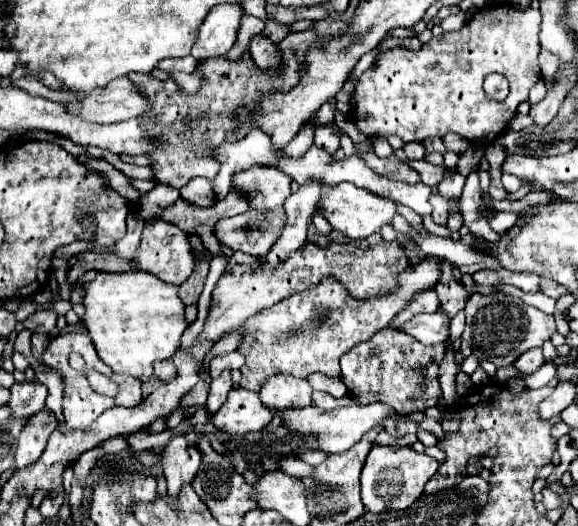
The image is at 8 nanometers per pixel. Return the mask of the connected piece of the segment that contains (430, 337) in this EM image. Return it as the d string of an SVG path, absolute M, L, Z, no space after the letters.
M436 311L430 315L424 313L416 315L408 323L404 323L404 327L398 329L424 345L436 345L448 341L448 323L444 311Z

